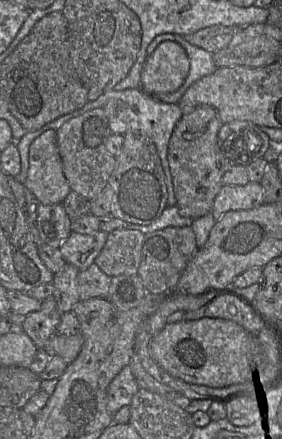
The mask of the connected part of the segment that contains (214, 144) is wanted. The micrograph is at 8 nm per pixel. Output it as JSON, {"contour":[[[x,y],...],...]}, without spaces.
{"contour":[[[208,105],[196,107],[177,123],[168,147],[168,162],[173,178],[179,213],[193,220],[212,213],[222,178],[229,168],[228,153],[219,146],[218,133],[223,125],[217,111]]]}

